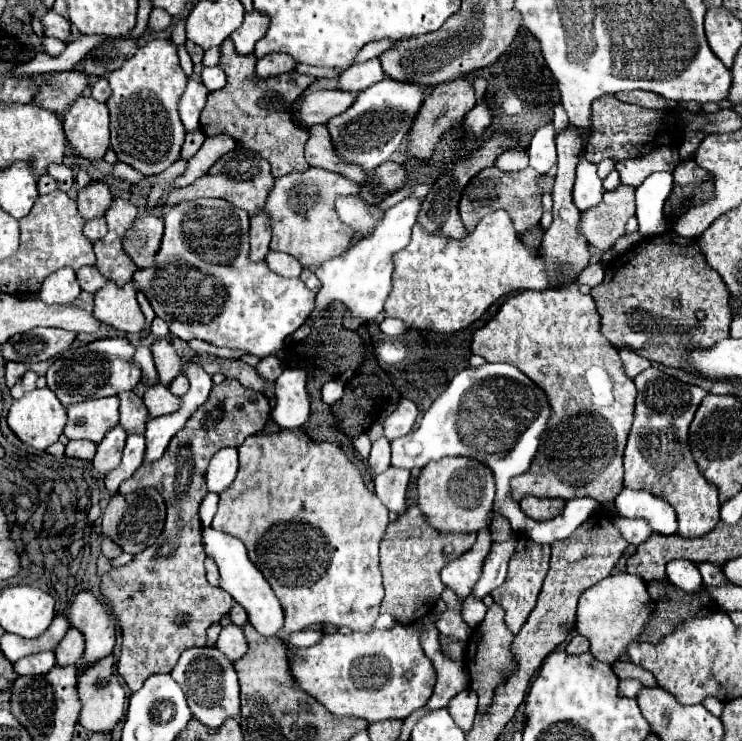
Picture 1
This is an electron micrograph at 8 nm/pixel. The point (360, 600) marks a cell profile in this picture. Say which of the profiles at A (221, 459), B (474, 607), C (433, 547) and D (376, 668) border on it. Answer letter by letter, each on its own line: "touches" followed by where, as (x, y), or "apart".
A: touches (236, 473)
B: apart
C: touches (380, 569)
D: touches (362, 630)

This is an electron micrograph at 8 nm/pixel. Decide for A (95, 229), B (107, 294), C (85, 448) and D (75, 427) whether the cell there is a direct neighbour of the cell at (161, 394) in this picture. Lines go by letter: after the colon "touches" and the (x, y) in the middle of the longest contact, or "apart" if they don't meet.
A: apart
B: apart
C: apart
D: apart

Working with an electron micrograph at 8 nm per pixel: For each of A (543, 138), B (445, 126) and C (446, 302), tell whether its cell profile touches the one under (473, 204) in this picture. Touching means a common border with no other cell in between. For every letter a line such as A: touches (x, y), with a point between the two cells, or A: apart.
A: touches (535, 169)
B: apart
C: touches (509, 219)

